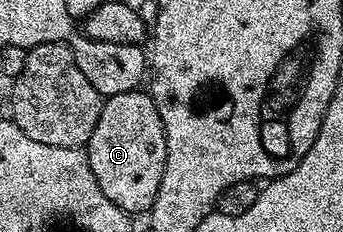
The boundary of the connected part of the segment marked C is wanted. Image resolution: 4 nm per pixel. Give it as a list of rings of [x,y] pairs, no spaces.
[[[144,89],[111,94],[104,99],[87,153],[91,172],[111,204],[123,208],[130,216],[144,215],[153,209],[167,164],[167,136],[159,108],[155,108],[155,100]]]

